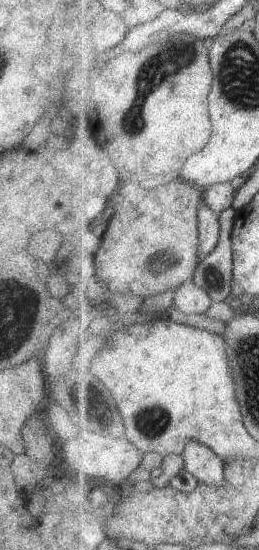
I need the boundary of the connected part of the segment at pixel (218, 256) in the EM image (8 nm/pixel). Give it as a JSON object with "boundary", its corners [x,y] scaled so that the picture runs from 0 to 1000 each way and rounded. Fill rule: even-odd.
{"boundary":[[[896,376],[849,387],[849,433],[838,449],[776,476],[741,511],[784,524],[822,551],[876,545],[900,516],[900,425],[919,385]]]}

